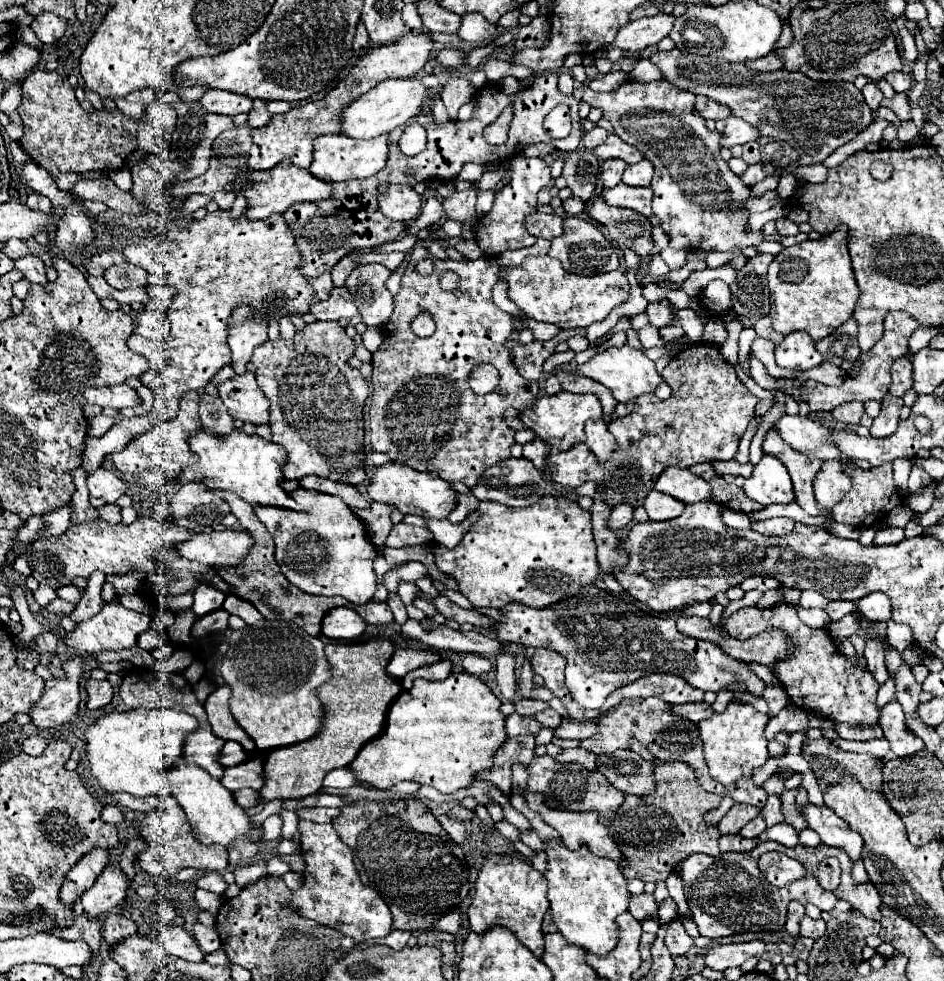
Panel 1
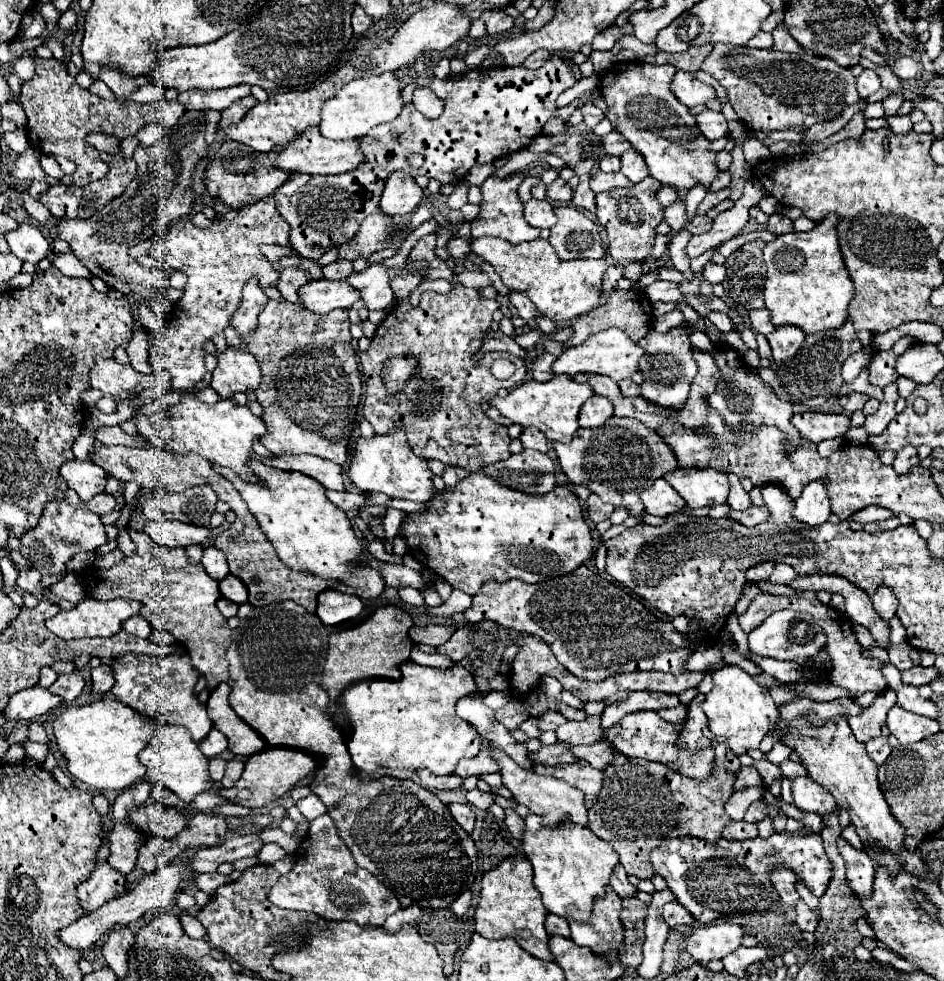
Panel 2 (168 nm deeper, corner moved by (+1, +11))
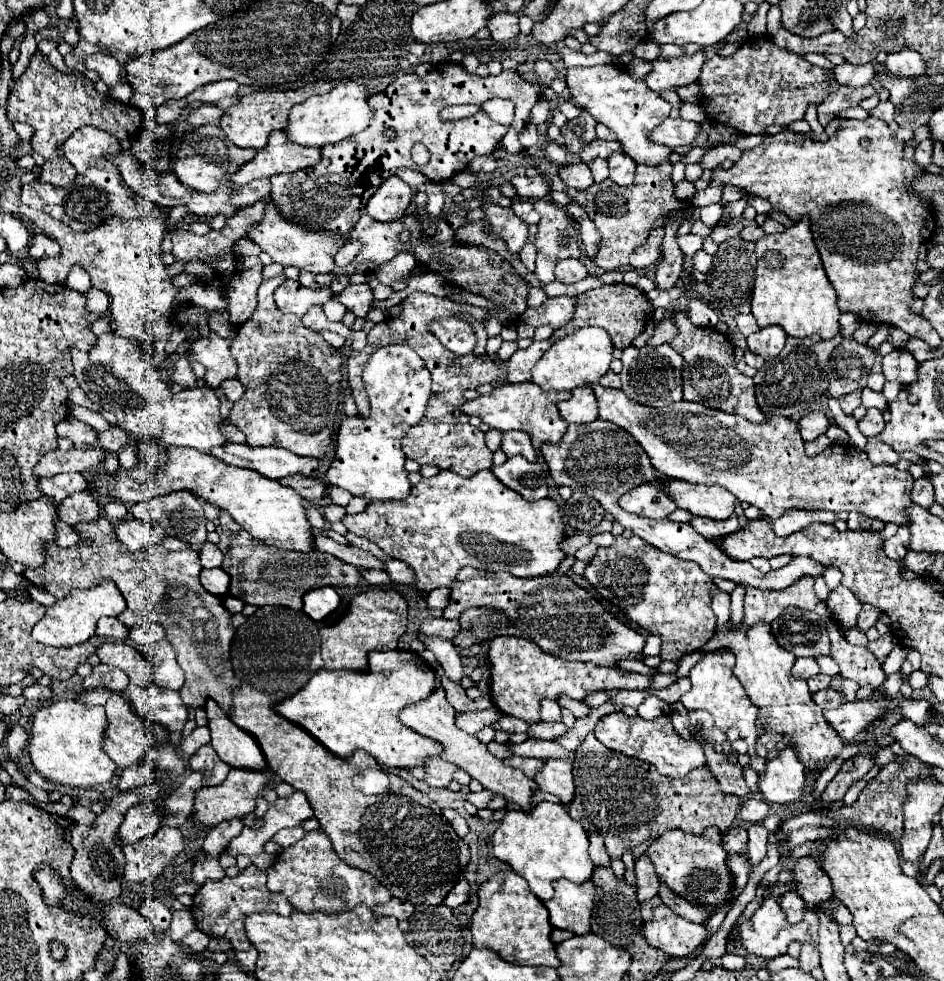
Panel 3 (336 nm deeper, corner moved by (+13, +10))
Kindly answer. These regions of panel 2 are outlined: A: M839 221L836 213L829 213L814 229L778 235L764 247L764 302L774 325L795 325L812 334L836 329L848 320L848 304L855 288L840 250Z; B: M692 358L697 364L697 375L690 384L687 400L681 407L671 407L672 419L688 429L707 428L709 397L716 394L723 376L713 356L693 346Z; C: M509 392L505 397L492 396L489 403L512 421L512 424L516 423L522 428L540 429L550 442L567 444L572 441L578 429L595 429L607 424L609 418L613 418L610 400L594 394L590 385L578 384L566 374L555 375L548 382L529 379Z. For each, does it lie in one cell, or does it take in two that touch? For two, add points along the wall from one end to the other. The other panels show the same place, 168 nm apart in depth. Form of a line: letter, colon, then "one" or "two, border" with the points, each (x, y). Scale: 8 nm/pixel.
A: one
B: one
C: two, border (594, 394), (579, 409), (578, 425), (580, 427)

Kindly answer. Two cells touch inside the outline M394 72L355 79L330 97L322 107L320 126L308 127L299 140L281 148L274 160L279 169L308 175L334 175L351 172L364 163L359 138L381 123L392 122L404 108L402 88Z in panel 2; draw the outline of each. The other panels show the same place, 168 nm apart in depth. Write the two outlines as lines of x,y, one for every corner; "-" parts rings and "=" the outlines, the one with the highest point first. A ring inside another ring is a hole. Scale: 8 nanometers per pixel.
391,71
351,81
324,103
321,111
320,133
327,139
346,141
364,137
381,123
394,121
402,112
405,103
400,85
398,77
=
319,126
308,127
300,135
299,140
295,140
293,144
287,145
287,147
280,150
281,152
277,155
277,159
274,160
276,167
308,175
348,173
353,169
359,168
359,165
363,165
365,158
359,138
347,139
346,141
327,139
320,133

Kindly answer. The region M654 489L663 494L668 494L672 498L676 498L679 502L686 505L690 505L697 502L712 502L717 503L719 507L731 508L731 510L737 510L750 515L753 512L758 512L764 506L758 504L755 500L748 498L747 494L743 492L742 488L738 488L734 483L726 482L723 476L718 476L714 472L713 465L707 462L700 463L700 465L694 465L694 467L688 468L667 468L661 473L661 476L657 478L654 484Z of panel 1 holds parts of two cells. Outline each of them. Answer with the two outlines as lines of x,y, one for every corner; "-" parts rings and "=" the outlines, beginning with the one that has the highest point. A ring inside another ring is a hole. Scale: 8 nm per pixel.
707,462
700,463
699,466
694,465
694,467
689,467
688,470
711,484
713,499
716,500
719,507
724,506
725,508
731,508
731,510
744,512
747,515
764,508
755,500
748,498
742,488
738,488
734,483
728,484
723,476
718,476
714,472
712,464
=
667,468
655,481
654,489
686,505
697,502
716,503
711,484
691,473
688,468

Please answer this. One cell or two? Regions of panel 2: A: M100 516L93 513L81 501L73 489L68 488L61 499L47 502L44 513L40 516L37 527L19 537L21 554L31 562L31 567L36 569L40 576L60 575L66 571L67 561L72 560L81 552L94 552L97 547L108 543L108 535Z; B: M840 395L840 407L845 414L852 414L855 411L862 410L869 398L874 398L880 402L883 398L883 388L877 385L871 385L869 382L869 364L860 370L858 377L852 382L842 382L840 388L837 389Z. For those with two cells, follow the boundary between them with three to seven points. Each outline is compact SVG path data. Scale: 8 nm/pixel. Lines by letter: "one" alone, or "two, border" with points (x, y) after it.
A: one
B: two, border (841, 396), (855, 391), (862, 392), (869, 397)

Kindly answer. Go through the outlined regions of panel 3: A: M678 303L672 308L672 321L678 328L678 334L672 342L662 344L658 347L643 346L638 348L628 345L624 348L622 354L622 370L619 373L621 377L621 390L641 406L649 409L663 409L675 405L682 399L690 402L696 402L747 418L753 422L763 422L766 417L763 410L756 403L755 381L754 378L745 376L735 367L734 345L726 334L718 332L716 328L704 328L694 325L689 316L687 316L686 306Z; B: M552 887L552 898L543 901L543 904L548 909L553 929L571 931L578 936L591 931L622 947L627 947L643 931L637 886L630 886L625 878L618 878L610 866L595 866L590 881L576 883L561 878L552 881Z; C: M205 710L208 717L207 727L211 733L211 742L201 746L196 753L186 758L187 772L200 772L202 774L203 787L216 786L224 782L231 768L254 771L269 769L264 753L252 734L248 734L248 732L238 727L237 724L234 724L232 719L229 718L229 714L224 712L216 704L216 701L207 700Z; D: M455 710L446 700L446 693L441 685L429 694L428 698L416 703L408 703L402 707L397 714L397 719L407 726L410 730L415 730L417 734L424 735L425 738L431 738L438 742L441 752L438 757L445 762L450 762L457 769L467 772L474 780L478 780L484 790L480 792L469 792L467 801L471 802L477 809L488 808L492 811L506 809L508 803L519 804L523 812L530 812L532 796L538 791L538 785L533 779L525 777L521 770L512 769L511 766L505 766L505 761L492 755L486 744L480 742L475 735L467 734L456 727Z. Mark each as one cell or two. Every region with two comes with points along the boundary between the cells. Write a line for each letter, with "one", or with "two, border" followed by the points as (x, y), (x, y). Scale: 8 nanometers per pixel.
A: two, border (669, 343), (682, 359), (681, 388), (683, 398)
B: two, border (590, 880), (594, 885), (593, 905), (589, 917), (591, 930)
C: two, border (210, 743), (215, 753), (231, 767)
D: two, border (485, 789), (501, 793), (509, 801)

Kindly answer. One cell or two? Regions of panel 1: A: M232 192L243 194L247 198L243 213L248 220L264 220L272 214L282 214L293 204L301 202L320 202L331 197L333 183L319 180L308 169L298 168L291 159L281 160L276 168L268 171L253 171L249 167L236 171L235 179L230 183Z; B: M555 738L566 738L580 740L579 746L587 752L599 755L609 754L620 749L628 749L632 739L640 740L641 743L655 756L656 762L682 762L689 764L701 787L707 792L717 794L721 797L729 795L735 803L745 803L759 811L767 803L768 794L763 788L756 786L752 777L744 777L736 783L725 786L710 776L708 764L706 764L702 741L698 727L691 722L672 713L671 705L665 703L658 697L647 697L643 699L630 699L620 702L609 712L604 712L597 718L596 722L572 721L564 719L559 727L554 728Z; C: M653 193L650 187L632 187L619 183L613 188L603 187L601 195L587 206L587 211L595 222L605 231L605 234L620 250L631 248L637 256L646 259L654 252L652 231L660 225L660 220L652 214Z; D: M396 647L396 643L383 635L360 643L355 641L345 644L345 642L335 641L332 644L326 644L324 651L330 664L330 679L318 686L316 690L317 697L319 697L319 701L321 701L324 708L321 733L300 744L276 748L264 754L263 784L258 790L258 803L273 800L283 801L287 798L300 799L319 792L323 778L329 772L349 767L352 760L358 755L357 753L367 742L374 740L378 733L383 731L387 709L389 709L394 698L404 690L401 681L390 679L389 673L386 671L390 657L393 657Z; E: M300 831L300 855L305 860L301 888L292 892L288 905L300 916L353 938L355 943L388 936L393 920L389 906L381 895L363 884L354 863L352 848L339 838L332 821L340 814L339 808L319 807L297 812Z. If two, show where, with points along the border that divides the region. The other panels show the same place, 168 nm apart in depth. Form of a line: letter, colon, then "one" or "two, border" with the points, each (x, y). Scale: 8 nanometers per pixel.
A: one
B: two, border (597, 721), (595, 733), (580, 741)
C: two, border (600, 195), (611, 205), (638, 211), (653, 227)
D: one
E: two, border (300, 819), (318, 823), (331, 823)

